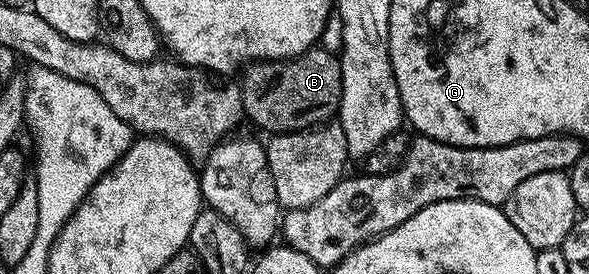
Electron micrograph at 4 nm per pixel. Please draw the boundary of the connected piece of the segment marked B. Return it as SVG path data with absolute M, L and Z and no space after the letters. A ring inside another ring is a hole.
M317 45L294 59L253 63L243 72L244 114L272 135L306 131L327 124L340 109L342 73L340 60Z

